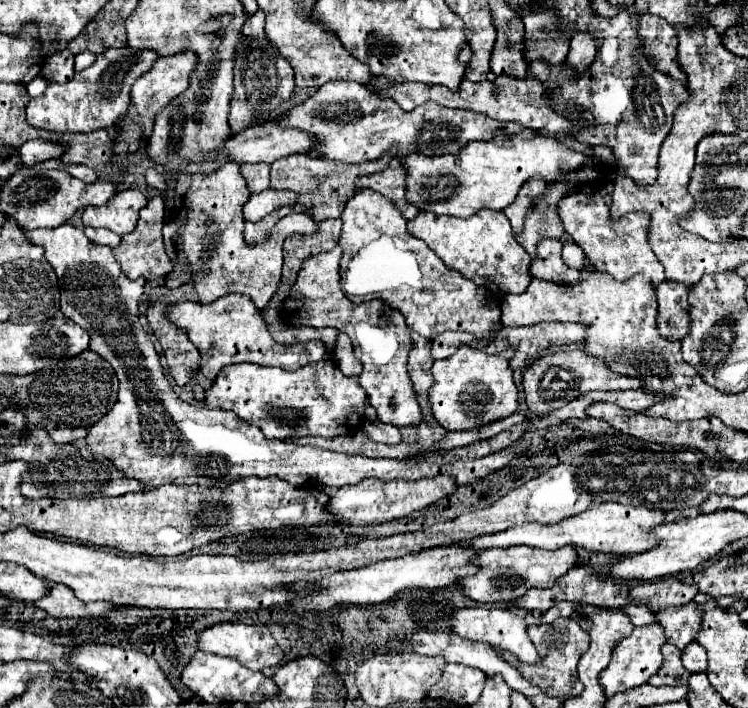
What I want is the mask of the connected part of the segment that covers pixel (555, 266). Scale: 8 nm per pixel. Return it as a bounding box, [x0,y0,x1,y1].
[531,237,579,285]

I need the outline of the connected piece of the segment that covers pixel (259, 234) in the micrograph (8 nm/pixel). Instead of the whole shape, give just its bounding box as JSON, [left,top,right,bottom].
[245,211,281,245]

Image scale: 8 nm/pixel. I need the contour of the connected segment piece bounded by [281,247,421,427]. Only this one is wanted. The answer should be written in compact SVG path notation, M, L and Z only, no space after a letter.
M341 247L311 255L303 261L297 279L283 303L281 317L287 325L309 325L309 327L335 327L347 333L353 341L357 359L363 363L363 383L369 403L375 407L381 423L389 425L419 425L421 413L419 403L413 395L413 385L407 375L407 355L411 349L405 319L395 309L389 309L383 301L369 301L353 305L339 287L339 261Z

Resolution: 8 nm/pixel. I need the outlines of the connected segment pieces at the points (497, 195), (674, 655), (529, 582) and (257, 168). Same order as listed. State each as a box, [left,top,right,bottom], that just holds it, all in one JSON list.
[[401,133,585,217],[649,643,691,687],[459,545,577,603],[241,163,269,193]]

